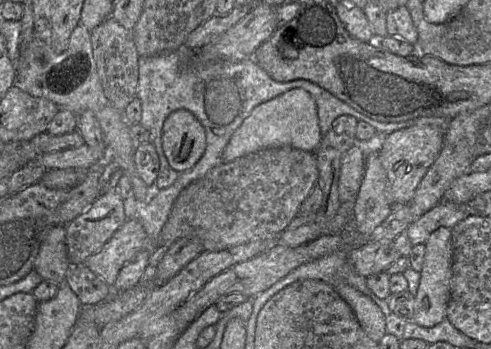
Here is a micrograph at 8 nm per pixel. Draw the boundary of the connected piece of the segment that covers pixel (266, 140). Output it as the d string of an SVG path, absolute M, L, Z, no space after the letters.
M291 89L252 110L232 134L223 151L222 159L223 162L230 162L262 149L276 147L292 147L315 152L321 139L322 133L319 129L317 108L313 98L303 89Z

